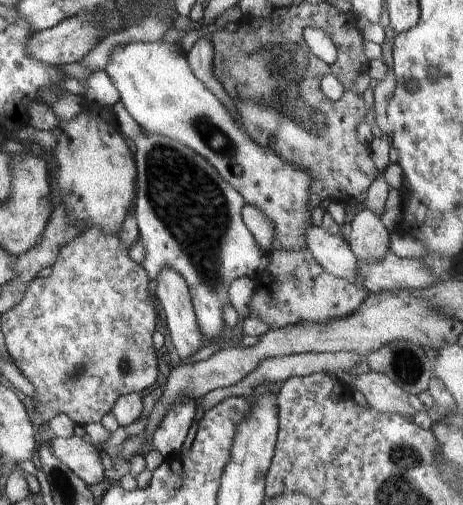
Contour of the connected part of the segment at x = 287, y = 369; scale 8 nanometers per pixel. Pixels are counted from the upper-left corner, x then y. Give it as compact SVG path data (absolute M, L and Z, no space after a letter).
M300 353L297 355L286 355L283 357L266 357L248 376L244 377L238 384L234 386L224 386L224 388L215 388L204 395L203 407L212 409L218 403L228 397L246 397L252 392L256 386L260 386L263 382L284 382L290 377L305 377L314 373L336 372L336 370L349 370L363 358L356 353Z

